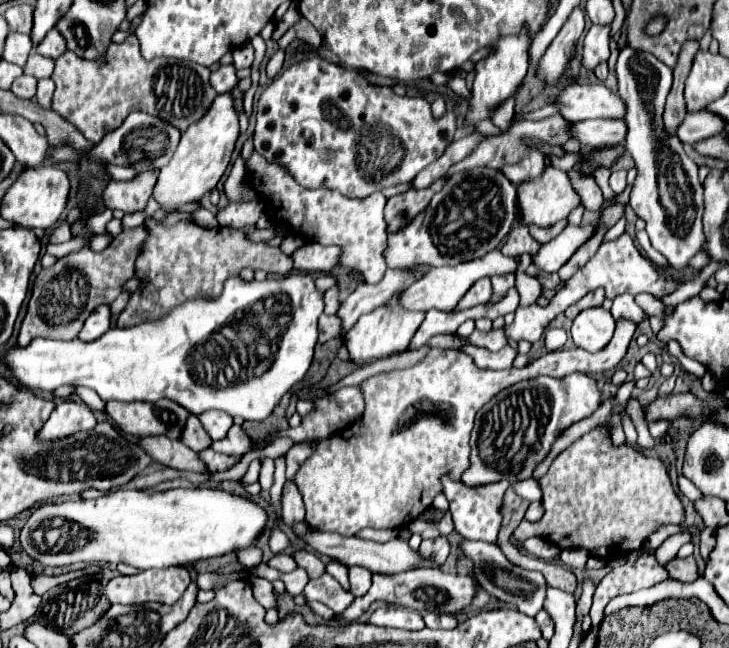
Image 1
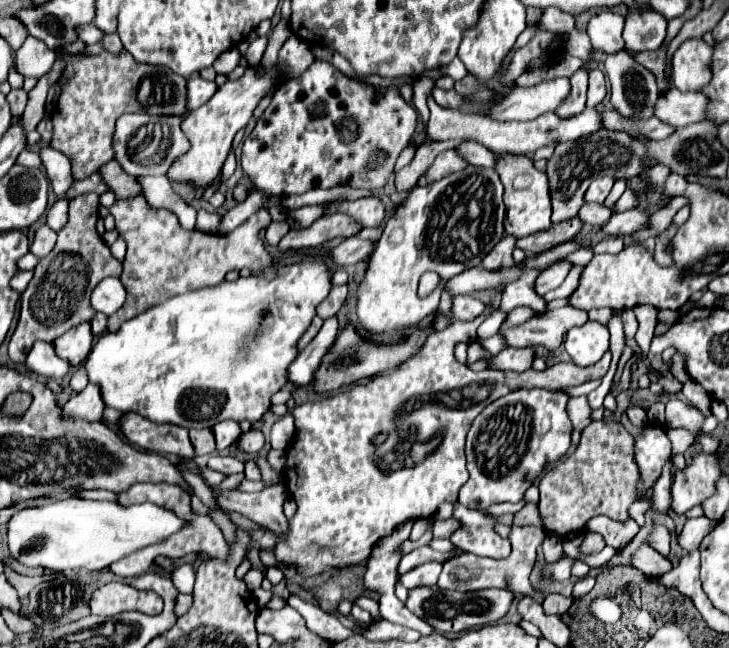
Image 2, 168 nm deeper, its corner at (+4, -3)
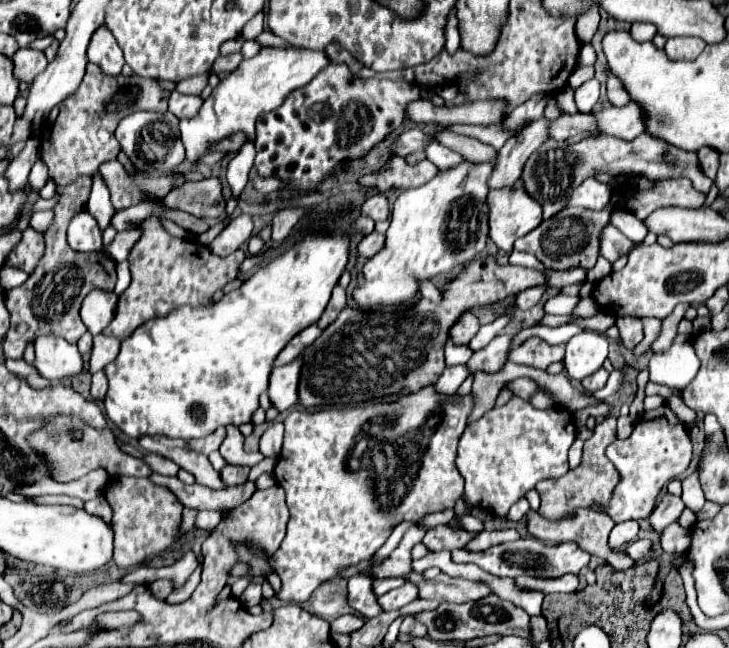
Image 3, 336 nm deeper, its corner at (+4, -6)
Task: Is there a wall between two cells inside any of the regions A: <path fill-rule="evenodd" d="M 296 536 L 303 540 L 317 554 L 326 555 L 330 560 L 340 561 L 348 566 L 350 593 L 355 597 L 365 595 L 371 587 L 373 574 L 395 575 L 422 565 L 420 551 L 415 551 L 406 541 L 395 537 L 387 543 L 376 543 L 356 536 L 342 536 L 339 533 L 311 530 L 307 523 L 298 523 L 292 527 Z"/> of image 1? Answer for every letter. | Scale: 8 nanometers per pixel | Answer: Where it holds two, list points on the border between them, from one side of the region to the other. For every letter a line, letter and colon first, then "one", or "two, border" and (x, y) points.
A: two, border (348, 566), (358, 564), (366, 567), (372, 574)

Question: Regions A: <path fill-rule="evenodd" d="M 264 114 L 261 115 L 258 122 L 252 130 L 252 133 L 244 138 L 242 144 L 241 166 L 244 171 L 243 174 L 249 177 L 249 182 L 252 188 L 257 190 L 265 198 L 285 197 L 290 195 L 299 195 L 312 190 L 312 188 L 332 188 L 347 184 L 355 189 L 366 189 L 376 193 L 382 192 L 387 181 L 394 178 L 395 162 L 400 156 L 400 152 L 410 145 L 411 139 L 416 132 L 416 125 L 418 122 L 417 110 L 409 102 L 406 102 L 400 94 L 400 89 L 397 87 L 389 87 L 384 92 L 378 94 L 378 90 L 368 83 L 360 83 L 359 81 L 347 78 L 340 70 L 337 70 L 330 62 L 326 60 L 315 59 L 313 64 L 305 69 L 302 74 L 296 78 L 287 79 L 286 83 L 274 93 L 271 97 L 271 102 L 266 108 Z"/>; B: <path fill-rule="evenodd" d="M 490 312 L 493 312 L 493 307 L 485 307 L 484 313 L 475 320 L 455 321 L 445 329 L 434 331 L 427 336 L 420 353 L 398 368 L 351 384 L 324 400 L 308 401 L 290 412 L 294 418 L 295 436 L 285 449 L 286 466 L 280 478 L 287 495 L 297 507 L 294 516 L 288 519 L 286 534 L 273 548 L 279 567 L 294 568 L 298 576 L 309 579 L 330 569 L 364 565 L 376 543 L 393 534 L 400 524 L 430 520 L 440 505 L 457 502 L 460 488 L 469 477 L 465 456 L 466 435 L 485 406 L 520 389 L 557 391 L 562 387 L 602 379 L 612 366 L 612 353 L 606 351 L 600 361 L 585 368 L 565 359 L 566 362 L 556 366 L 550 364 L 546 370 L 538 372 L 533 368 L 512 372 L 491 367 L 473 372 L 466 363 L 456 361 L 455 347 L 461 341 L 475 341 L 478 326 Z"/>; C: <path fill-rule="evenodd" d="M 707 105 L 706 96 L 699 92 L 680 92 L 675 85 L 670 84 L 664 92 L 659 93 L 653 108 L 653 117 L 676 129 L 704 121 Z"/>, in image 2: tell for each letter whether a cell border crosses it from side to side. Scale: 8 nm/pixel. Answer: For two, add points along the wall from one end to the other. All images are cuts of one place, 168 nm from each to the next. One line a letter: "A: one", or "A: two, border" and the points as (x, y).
A: one
B: one
C: one

